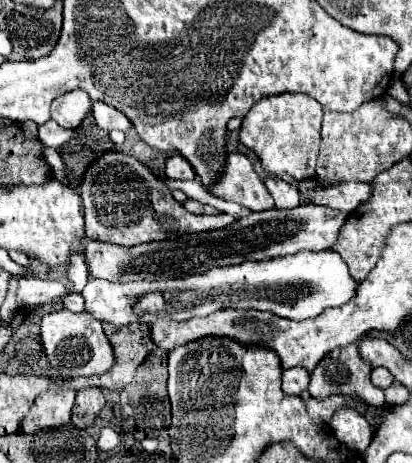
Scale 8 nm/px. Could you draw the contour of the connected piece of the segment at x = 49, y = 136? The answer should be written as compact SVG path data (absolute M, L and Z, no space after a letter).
M53 119L38 126L39 140L43 144L55 149L68 142L73 134L74 130L59 126Z

